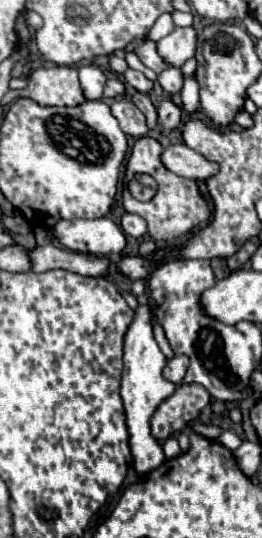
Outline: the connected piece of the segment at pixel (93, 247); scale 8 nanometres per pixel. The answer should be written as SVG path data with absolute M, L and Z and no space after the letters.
M108 217L62 221L58 227L54 227L54 235L66 249L78 253L108 255L118 253L126 247L122 229Z

